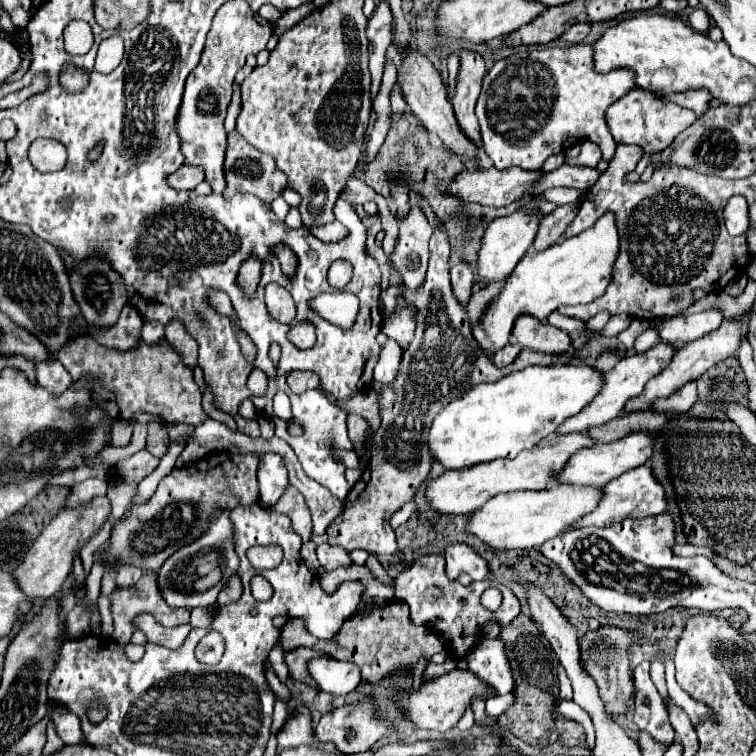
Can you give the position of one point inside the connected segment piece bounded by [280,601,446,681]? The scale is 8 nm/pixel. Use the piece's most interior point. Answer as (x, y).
(381, 641)

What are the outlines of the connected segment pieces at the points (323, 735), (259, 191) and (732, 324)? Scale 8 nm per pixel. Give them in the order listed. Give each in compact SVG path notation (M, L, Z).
M368 701L360 705L346 705L320 719L314 737L322 743L334 743L344 755L368 751L378 739L390 737L390 729L372 717Z
M232 131L228 135L228 151L226 151L224 171L226 171L226 179L228 179L224 195L234 195L236 191L254 193L258 199L262 199L264 203L270 205L276 197L280 197L280 191L288 187L288 179L282 171L278 171L274 157L264 155L262 151L258 151L250 143L246 143L246 139L242 135L238 135L238 131Z
M748 315L744 317L738 317L738 319L730 319L730 321L724 321L716 331L708 333L706 337L702 339L696 339L688 345L684 345L678 353L674 353L670 365L666 369L662 369L654 379L650 379L650 383L646 383L642 395L636 395L634 399L628 399L624 411L626 413L632 413L632 411L650 411L654 401L658 399L668 399L670 395L674 395L682 385L686 385L688 381L696 381L700 379L710 367L714 367L716 363L724 361L726 357L734 355L740 347L740 341L746 337L746 331L748 331Z

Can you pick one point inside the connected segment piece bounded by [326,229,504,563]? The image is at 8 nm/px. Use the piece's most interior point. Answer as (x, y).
(443, 361)

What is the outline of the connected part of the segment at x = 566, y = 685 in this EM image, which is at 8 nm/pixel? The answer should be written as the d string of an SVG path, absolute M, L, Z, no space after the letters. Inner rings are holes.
M560 666L558 668L558 680L559 680L559 700L571 700L573 697L573 690L568 679L566 672Z

